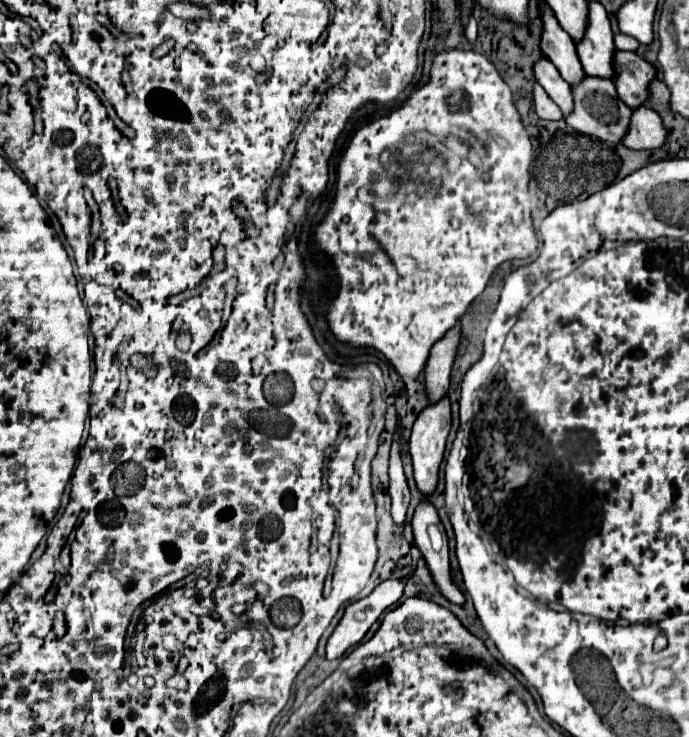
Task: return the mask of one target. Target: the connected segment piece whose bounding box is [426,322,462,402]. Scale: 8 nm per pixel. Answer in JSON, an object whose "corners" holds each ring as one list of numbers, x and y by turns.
{"corners":[[458,322,430,350,430,358,426,364,426,388,428,388,430,402,438,402,448,392,450,370,452,370,452,364,456,358,460,334,462,334,462,326]]}

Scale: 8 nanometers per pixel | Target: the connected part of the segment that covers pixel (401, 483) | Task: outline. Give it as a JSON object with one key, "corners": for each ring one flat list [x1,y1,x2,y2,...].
{"corners":[[396,432,394,440,392,440,388,476,390,476,390,488,388,488,388,492,392,496,392,518,394,518,394,522,398,526,402,526,404,524,404,516,406,516,406,508,408,508,408,502,410,502,410,490,408,490,404,468,402,468,400,432]]}

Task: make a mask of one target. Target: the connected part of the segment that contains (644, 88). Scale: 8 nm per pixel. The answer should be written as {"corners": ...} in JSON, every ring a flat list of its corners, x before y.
{"corners":[[616,50,612,66,616,68,616,76,612,76,612,82,616,84,620,100,630,108,642,106,648,98,648,82,656,74,654,66,640,58,636,52,622,50]]}

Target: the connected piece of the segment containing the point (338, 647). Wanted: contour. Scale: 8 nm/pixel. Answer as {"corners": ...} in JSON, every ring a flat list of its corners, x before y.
{"corners":[[384,580,380,582,372,594,362,600,352,602,346,610,338,626,326,644,326,658,336,660,348,652,348,648,360,644,368,628,380,618,380,614,396,604,402,596,404,584,400,580]]}

